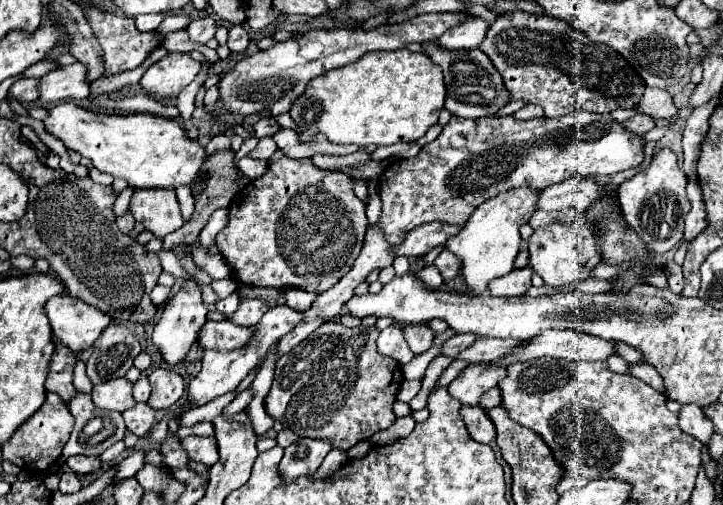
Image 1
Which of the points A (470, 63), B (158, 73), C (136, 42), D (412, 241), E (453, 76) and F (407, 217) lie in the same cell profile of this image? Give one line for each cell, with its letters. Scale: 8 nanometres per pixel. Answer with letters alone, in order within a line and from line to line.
A E
B
C
D
F

